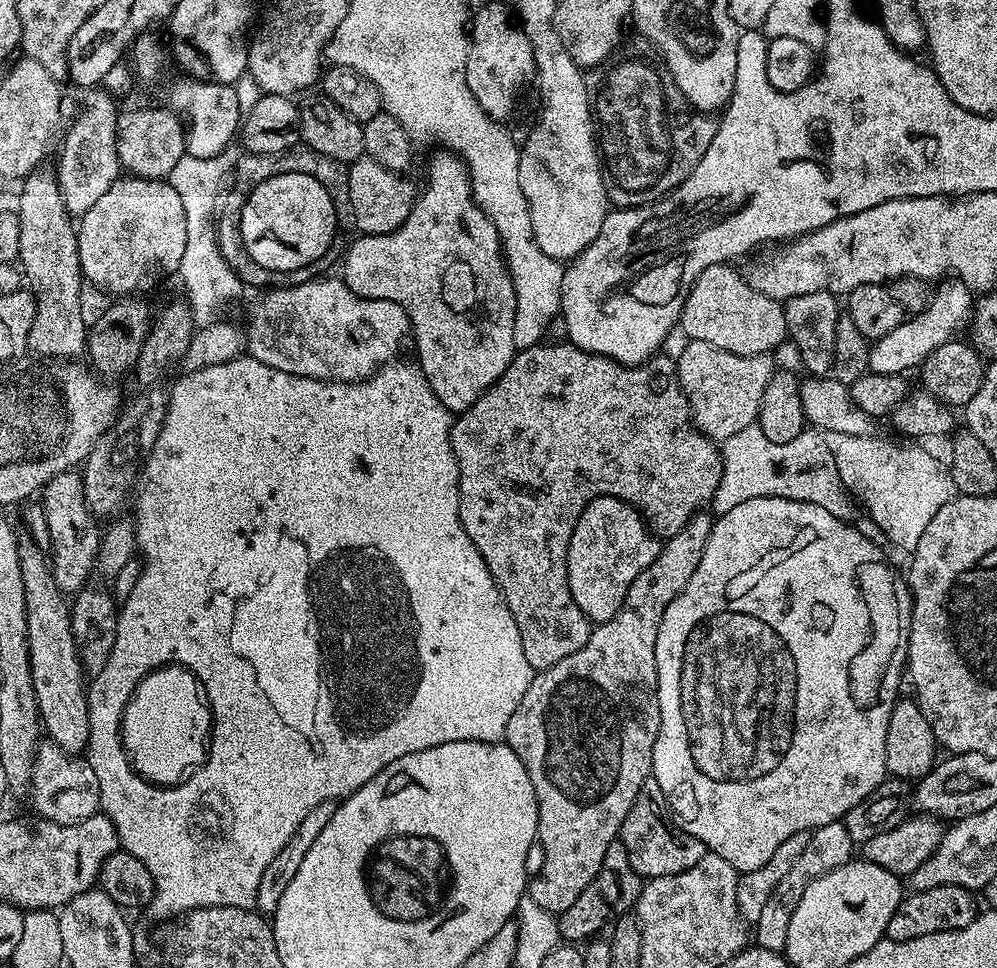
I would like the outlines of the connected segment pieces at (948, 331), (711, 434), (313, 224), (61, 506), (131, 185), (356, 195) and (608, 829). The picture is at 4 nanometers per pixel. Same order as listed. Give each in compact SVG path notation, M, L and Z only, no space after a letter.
M944 278L935 285L932 300L925 312L915 313L896 327L895 332L886 334L868 349L868 371L883 376L898 376L907 373L907 368L919 369L924 360L938 346L953 339L972 319L974 293L959 278Z
M688 340L685 345L680 356L675 357L676 377L688 399L696 429L711 440L723 442L732 434L755 425L766 382L770 382L774 371L773 357L730 354L726 350L718 350L718 346L710 346L710 342L697 340Z
M283 172L266 178L250 195L245 196L240 210L242 242L266 270L298 272L318 262L336 237L336 204L333 193L328 192L310 174Z
M69 470L50 478L50 482L45 484L42 489L42 503L46 514L46 526L50 530L50 542L52 544L50 547L50 563L54 574L54 582L64 593L75 594L89 583L88 575L90 577L93 575L102 535L101 529L99 527L96 529L97 517L93 516L91 510L88 509L83 475L79 471Z
M121 178L114 182L114 186L110 186L110 190L106 190L106 194L102 194L102 198L98 198L98 202L94 202L94 206L90 206L90 210L86 210L84 215L79 217L76 237L78 238L80 270L87 283L89 280L94 287L101 288L104 292L114 292L113 294L117 297L144 294L147 288L154 287L159 280L164 280L167 276L175 277L179 273L182 254L186 250L186 210L182 210L182 198L178 198L178 190L174 190L174 186L168 183L167 179Z
M365 155L348 165L348 173L350 190L346 193L346 200L352 207L352 220L356 223L357 233L366 236L390 234L404 225L418 195L417 189L412 189L411 182L407 180L407 175L386 170L386 166Z
M701 510L693 514L690 522L686 526L682 526L682 530L678 530L678 534L667 537L663 541L658 558L654 558L654 562L650 562L650 566L646 566L646 570L642 570L642 574L638 574L638 578L634 578L634 582L630 582L630 590L626 590L626 598L622 602L618 614L614 614L614 618L607 620L605 624L595 625L592 633L588 636L586 646L582 646L582 650L574 650L574 654L562 658L562 662L554 662L554 666L537 671L528 681L526 694L520 696L518 710L514 710L510 714L510 722L504 727L503 739L508 747L514 750L514 754L518 754L522 766L526 766L526 774L530 774L530 782L534 786L534 794L538 802L536 834L538 852L540 848L541 854L544 855L544 861L540 864L540 876L533 875L529 879L526 885L526 896L538 906L542 906L542 910L553 914L566 911L578 899L578 894L582 894L582 890L586 890L586 886L590 886L590 882L594 882L594 874L598 874L598 870L602 866L602 858L606 858L606 846L610 846L610 842L614 842L619 837L622 822L626 818L626 814L630 814L630 806L634 806L634 798L638 798L638 790L642 790L642 782L646 782L646 778L652 774L652 751L660 729L658 670L656 669L658 626L662 626L662 614L666 614L666 606L670 606L670 602L674 602L674 598L678 598L678 594L682 594L686 582L690 582L694 570L698 570L698 562L702 562L702 553L706 550L706 542L710 542L710 530L713 523L713 517L707 511Z

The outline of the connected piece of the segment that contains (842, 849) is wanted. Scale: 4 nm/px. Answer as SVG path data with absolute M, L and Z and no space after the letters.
M835 820L821 828L811 829L811 833L810 842L806 842L806 850L802 850L798 862L794 862L794 866L790 866L790 874L786 874L786 878L782 878L782 882L778 882L774 894L770 894L770 899L766 901L766 906L762 909L762 918L758 918L758 922L754 926L755 947L783 952L786 946L786 930L790 930L790 917L794 915L794 909L797 908L806 886L810 886L810 882L814 882L818 878L822 878L822 874L830 874L830 870L853 859L854 845L850 838L850 830L846 830L843 822Z

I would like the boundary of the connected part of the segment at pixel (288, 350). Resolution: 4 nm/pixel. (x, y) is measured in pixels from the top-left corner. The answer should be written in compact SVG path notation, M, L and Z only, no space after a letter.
M317 278L310 282L302 282L298 286L290 286L289 288L270 288L263 293L264 296L252 309L248 312L248 324L246 323L246 352L252 356L259 364L266 366L274 366L274 370L282 370L286 374L298 374L306 378L314 378L315 380L337 380L343 384L355 384L358 380L366 380L372 373L383 368L385 364L393 363L397 359L396 356L400 352L400 347L404 344L404 339L409 339L410 325L408 323L408 315L406 310L402 310L402 306L398 306L398 302L390 302L389 300L375 300L372 296L359 296L354 294L354 290L350 290L343 279L328 280L332 278Z

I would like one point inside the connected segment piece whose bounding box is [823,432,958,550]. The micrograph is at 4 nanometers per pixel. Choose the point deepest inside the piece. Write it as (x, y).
(902, 487)

